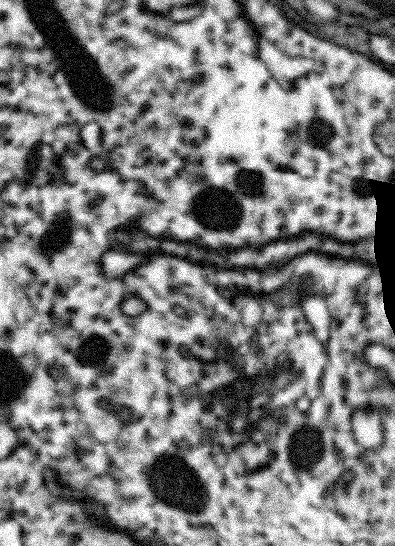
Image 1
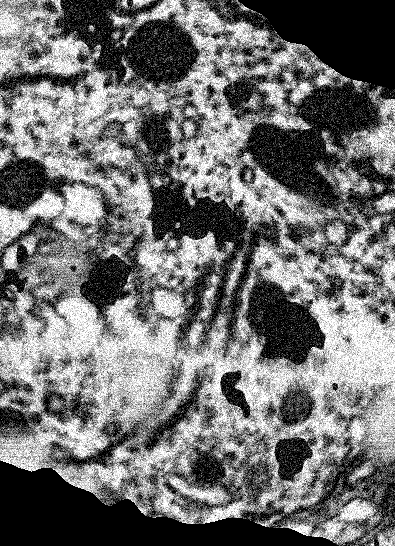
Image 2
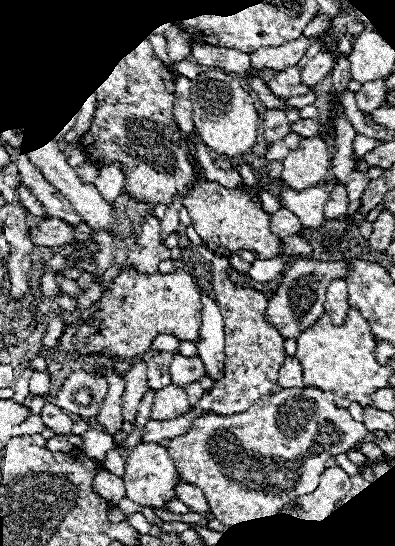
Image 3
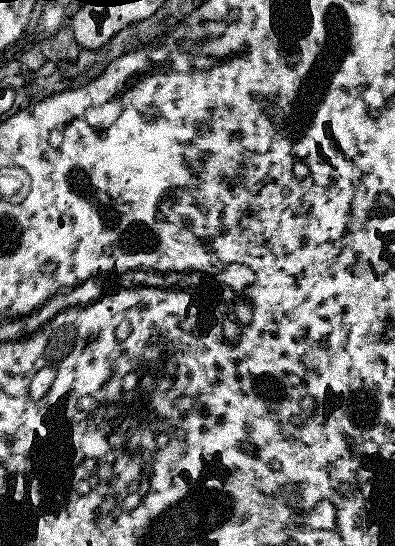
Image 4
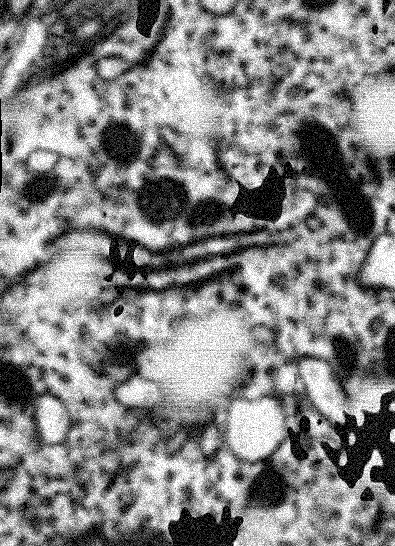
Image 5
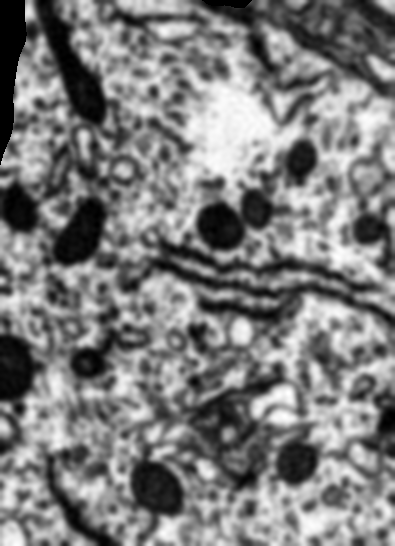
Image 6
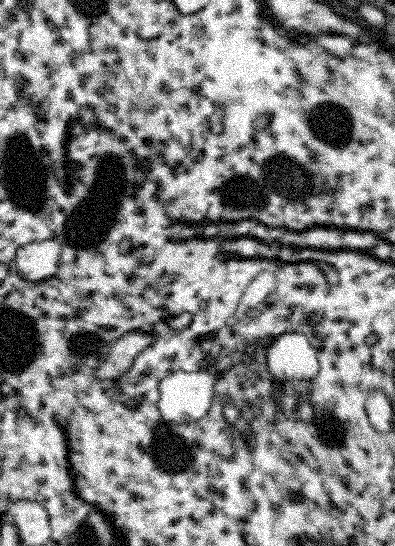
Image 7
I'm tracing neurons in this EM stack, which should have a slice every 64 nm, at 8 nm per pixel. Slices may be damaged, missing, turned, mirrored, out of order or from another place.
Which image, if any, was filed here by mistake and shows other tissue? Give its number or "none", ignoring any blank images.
3

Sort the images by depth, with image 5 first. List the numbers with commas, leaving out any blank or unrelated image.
5, 7, 2, 6, 1, 4

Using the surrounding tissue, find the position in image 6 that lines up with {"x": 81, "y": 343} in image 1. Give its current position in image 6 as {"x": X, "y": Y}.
{"x": 83, "y": 350}

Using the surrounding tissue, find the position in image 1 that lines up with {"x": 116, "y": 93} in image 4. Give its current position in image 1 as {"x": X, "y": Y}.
{"x": 263, "y": 42}

